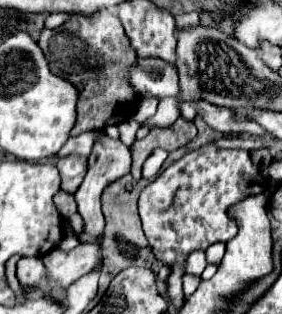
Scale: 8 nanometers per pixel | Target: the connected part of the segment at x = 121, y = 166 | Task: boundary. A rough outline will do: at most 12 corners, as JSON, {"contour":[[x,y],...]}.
{"contour":[[103,135],[75,191],[79,243],[103,235],[99,197],[131,171],[131,151]]}

